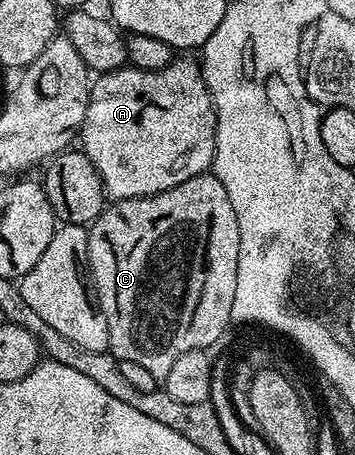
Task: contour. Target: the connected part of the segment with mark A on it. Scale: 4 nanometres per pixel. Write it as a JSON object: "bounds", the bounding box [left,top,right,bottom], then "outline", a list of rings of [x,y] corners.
{"bounds":[78,58,216,201],"outline":[[[176,58],[162,70],[143,72],[141,68],[125,66],[112,72],[99,73],[88,94],[86,118],[80,127],[78,140],[79,143],[84,143],[81,144],[82,150],[88,155],[90,162],[94,162],[94,170],[98,170],[98,174],[102,178],[104,191],[113,201],[129,200],[135,196],[153,196],[162,190],[170,190],[190,178],[205,175],[211,169],[212,160],[216,157],[216,108],[212,104],[212,96],[208,93],[208,87],[204,81],[203,67],[197,61],[195,64],[192,60]]]}

